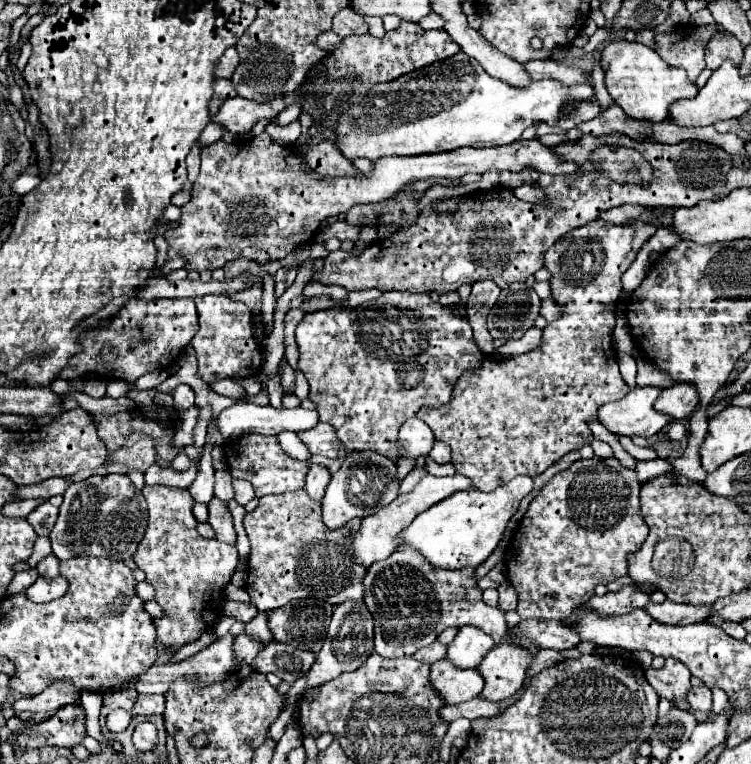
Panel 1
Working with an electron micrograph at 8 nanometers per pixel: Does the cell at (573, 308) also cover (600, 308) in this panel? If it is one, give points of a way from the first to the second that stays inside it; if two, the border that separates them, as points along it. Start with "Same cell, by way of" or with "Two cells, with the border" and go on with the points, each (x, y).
Same cell, by way of (587, 308)

